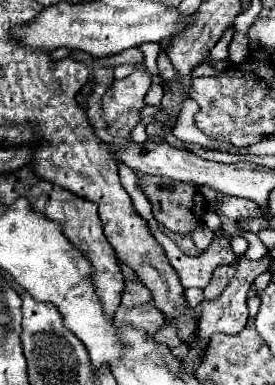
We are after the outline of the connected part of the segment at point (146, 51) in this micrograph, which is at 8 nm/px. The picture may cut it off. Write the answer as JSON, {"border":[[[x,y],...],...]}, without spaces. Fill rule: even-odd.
{"border":[[[145,43],[139,46],[139,49],[144,54],[145,67],[151,75],[160,75],[157,67],[157,57],[160,52],[158,43]]]}

